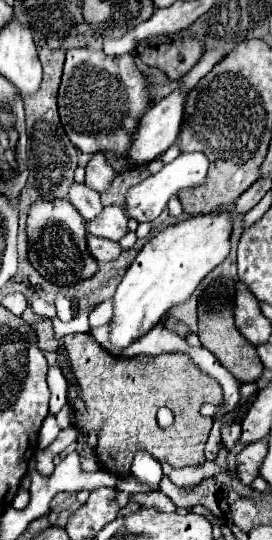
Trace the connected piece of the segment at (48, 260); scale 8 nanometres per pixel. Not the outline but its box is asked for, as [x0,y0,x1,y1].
[26,200,96,286]

